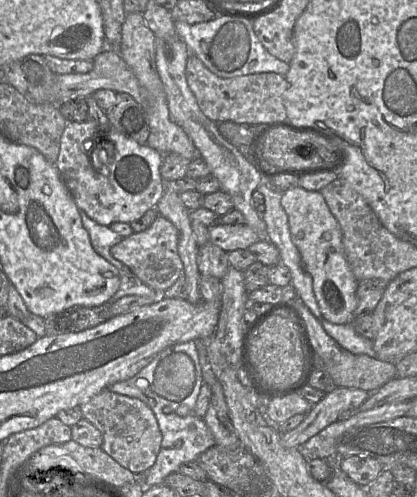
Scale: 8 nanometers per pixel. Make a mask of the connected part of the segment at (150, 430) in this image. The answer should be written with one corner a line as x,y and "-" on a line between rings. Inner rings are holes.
104,389
80,406
84,419
91,422
103,436
102,450
132,473
149,470
155,463
161,449
162,434
157,419
151,408
139,399
111,392

